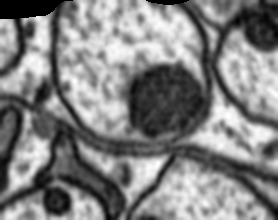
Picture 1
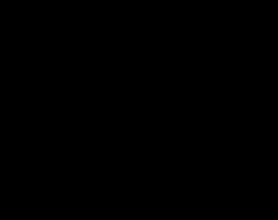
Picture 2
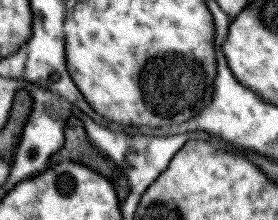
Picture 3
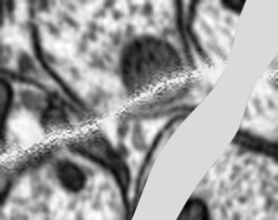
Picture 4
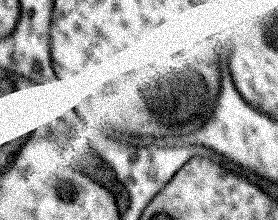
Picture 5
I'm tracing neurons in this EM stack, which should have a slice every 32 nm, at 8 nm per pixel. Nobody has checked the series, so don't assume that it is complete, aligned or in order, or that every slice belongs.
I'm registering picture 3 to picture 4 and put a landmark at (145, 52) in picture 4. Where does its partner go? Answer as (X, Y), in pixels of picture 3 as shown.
(166, 63)

